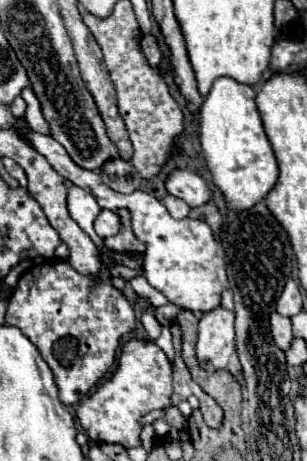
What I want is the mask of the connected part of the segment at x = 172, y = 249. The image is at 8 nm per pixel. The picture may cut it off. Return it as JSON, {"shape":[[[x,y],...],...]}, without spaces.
{"shape":[[[22,129],[21,136],[29,139],[33,147],[37,147],[37,151],[47,157],[47,161],[53,165],[53,169],[61,177],[89,191],[102,209],[117,211],[120,208],[126,208],[131,211],[135,235],[147,245],[143,275],[171,303],[183,309],[189,309],[189,311],[203,311],[203,313],[211,311],[213,307],[221,303],[221,293],[224,288],[221,283],[221,269],[216,257],[218,239],[205,221],[191,219],[191,217],[177,221],[169,215],[169,211],[159,199],[155,199],[153,195],[145,191],[133,191],[129,195],[113,191],[111,187],[103,183],[99,171],[89,171],[89,169],[75,165],[73,159],[67,155],[65,147],[61,147],[61,143],[57,143],[51,136],[41,135],[32,129],[26,129],[26,131]]]}

